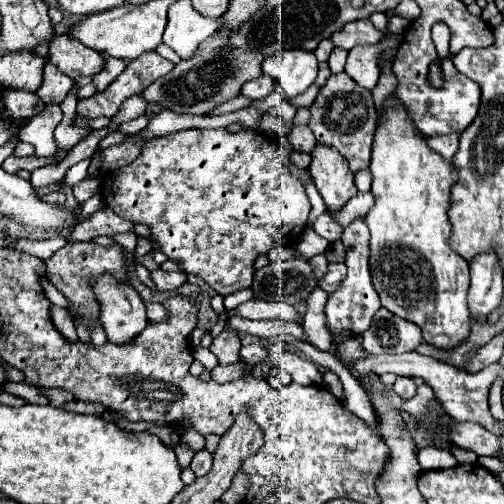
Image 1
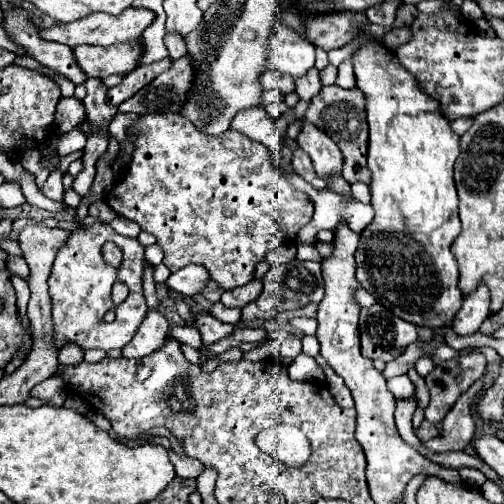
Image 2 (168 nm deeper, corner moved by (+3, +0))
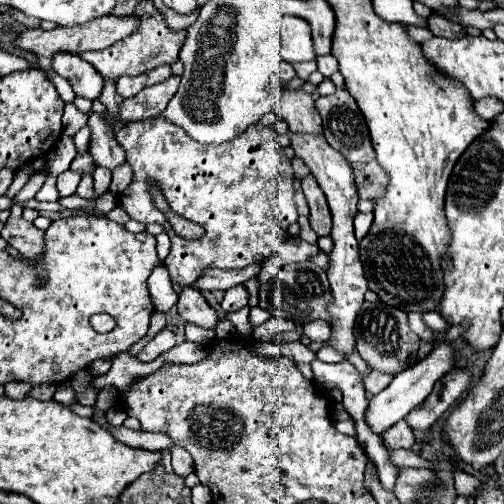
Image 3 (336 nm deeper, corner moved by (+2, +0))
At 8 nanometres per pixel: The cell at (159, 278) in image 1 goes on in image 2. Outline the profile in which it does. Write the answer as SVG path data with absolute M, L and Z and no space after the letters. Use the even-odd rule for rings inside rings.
M184 266L182 270L170 274L170 278L164 284L166 288L172 288L184 296L194 296L204 288L208 280L210 276L202 266Z

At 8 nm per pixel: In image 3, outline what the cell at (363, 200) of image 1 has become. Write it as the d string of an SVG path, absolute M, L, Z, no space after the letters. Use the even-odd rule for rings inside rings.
M369 212L369 214L357 214L357 216L355 216L355 236L357 236L359 242L361 242L361 240L365 238L365 234L369 232L371 222L373 222L373 214L371 214L371 212Z

